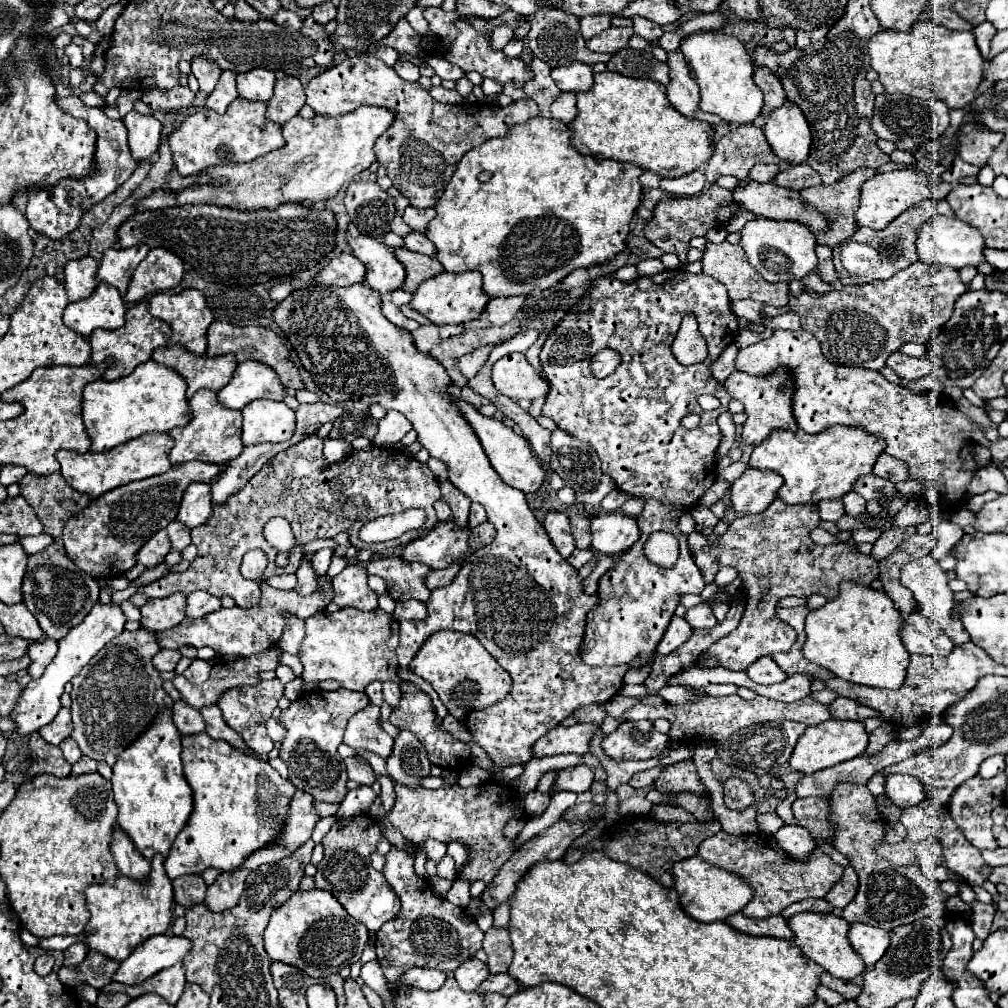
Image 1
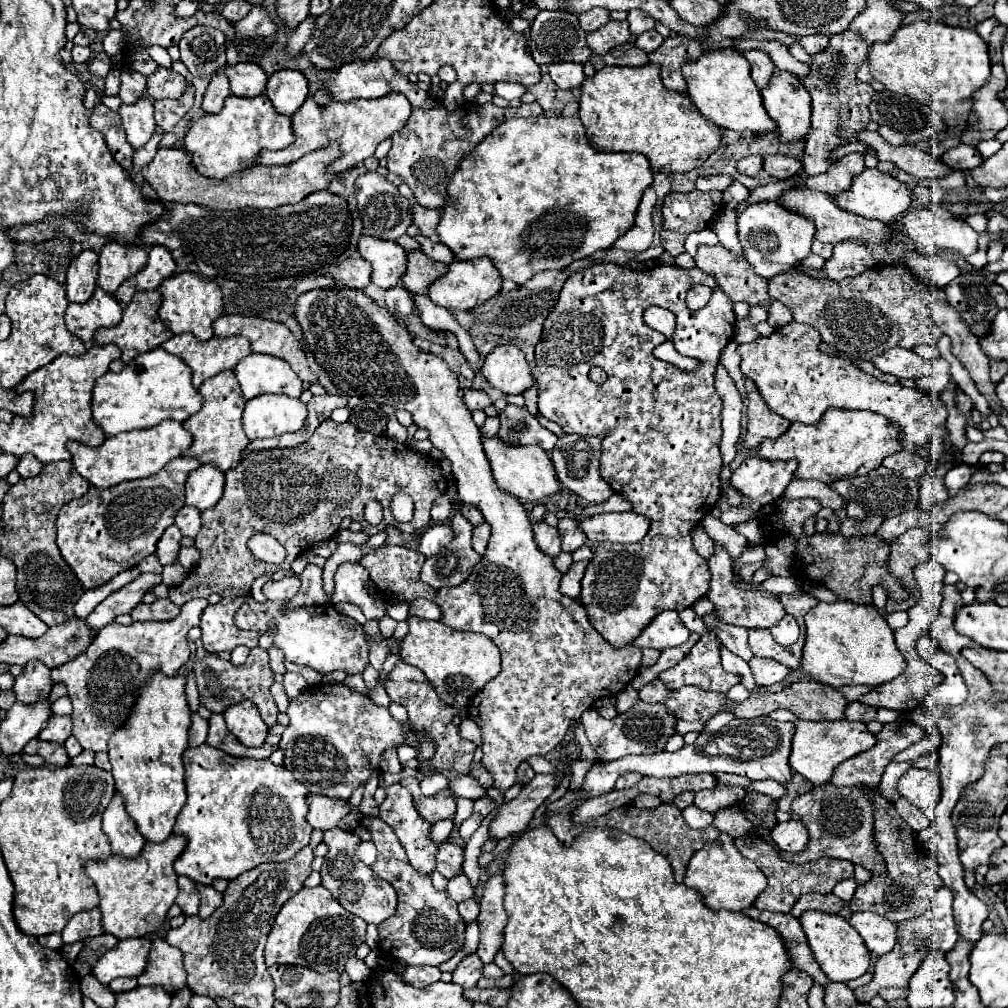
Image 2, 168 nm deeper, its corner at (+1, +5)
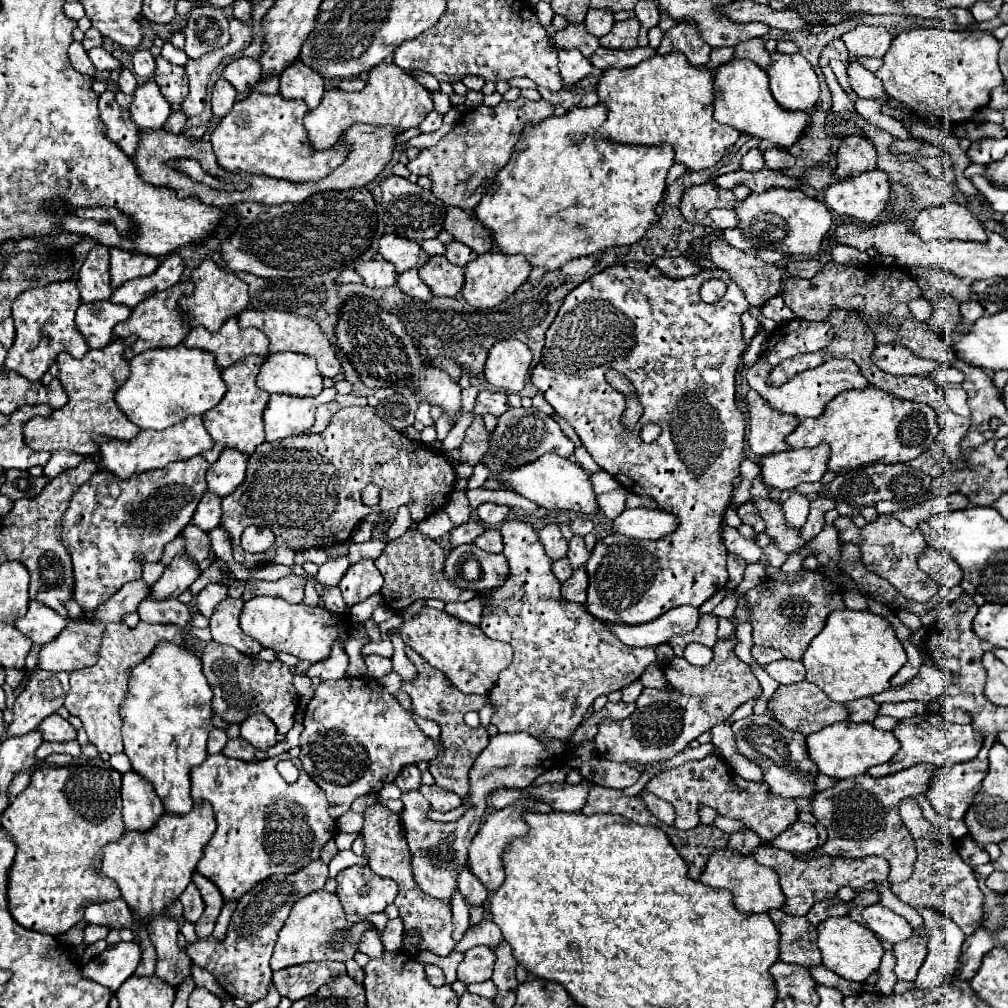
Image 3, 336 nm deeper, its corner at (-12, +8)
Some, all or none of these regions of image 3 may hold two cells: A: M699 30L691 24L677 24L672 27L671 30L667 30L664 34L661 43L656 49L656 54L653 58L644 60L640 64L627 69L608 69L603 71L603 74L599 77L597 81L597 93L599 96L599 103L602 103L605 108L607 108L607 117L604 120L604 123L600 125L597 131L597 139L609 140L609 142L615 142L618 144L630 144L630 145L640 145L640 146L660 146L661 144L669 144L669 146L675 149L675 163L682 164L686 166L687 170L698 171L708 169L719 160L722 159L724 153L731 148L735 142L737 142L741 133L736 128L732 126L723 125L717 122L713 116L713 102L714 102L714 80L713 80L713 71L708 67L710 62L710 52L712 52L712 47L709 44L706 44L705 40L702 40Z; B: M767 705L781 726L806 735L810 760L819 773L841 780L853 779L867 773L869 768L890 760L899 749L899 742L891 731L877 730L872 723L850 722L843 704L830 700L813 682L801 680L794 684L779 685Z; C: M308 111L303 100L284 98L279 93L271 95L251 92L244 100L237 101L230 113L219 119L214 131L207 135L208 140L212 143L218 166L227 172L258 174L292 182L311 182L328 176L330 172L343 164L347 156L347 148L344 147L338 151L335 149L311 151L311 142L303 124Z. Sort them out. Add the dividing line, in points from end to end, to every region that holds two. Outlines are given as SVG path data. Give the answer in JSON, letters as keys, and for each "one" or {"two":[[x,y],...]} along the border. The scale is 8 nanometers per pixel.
{"A":{"two":[[656,53],[664,54],[679,51],[690,64],[707,66]]},"B":{"two":[[846,719],[830,723],[806,736]]},"C":"one"}

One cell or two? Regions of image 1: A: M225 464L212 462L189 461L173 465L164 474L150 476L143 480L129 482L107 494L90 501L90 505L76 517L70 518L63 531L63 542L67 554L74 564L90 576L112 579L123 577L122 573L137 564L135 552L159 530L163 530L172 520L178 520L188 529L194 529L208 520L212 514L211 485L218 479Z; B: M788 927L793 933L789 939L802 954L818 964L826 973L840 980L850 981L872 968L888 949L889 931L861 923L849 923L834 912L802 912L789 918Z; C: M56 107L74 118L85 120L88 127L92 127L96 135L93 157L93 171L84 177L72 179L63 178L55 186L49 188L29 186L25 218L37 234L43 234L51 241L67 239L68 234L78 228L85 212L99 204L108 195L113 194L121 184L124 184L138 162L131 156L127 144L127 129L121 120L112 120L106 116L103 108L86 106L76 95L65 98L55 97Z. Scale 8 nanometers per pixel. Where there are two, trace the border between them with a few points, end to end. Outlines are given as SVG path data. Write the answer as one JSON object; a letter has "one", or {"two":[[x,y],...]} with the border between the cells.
{"A":{"two":[[210,485],[201,481],[193,481],[182,494],[175,518]]},"B":{"two":[[850,923],[846,937],[853,951],[862,960],[865,968]]},"C":"one"}

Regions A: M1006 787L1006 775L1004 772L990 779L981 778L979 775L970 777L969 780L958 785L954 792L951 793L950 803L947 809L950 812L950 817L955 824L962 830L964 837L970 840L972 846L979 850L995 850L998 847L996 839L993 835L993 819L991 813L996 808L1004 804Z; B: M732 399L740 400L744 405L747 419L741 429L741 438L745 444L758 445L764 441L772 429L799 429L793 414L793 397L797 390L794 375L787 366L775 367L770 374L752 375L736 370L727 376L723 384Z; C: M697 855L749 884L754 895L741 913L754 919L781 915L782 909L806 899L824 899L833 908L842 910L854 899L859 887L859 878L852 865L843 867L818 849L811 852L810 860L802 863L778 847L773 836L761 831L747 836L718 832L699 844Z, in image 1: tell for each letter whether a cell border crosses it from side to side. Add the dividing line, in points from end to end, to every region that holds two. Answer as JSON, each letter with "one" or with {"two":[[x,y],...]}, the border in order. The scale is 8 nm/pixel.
{"A":"one","B":"one","C":{"two":[[844,867],[841,876],[823,896],[824,898]]}}

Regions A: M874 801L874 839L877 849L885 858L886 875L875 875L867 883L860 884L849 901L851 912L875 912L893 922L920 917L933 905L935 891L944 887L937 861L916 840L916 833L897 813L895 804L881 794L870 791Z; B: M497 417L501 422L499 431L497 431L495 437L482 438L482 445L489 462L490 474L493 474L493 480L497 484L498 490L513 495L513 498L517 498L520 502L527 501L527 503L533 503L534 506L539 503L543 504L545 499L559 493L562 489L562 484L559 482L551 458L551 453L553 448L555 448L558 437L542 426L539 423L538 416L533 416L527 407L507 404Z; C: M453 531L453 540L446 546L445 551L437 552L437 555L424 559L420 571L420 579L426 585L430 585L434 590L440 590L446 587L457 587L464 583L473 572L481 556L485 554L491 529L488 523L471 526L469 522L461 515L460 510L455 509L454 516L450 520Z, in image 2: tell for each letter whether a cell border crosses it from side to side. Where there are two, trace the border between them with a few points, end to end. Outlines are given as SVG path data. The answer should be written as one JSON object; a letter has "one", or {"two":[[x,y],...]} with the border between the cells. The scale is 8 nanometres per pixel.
{"A":"one","B":{"two":[[496,435],[506,444],[515,446],[538,445],[550,453]]},"C":{"two":[[473,526],[471,530],[471,546],[481,555]]}}

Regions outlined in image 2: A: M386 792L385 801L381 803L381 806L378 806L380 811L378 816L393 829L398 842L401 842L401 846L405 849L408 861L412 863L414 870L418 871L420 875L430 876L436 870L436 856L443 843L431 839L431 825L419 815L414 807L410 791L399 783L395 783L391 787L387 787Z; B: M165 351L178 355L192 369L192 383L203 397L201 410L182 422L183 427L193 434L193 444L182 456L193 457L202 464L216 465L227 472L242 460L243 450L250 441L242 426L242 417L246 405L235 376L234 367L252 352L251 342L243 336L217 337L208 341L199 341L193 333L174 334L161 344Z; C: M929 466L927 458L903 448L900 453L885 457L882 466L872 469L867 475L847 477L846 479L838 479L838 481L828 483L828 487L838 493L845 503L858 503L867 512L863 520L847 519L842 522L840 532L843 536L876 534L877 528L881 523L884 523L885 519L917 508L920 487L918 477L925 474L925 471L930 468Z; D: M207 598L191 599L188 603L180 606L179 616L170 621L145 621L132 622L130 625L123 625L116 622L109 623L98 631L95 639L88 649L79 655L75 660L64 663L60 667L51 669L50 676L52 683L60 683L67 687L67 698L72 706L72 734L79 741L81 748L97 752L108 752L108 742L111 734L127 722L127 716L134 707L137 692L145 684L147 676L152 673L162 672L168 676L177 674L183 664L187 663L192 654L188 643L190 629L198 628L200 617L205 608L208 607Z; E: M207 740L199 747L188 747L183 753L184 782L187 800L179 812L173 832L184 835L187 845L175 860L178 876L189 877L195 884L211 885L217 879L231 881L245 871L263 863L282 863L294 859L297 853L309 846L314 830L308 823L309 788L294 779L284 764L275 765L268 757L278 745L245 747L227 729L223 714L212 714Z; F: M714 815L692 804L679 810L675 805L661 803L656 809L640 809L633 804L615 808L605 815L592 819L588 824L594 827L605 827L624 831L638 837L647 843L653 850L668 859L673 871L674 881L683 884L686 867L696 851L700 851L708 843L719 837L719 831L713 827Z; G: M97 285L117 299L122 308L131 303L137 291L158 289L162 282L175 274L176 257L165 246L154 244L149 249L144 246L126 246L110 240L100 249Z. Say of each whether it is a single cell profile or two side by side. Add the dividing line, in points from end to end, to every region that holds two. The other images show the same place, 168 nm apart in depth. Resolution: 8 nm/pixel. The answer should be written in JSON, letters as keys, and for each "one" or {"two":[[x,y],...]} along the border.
{"A":"one","B":{"two":[[233,370],[231,368],[221,370],[207,378],[198,389]]},"C":{"two":[[882,466],[884,465],[900,472],[904,476],[917,480]]},"D":"one","E":{"two":[[205,742],[232,756],[267,758]]},"F":{"two":[[682,810],[682,817],[689,826],[698,829],[711,826]]},"G":{"two":[[148,249],[146,264],[111,293]]}}

